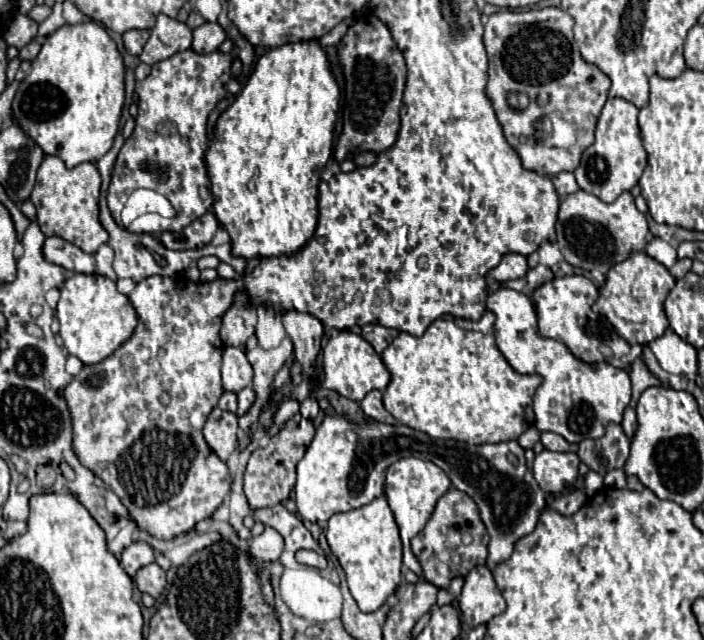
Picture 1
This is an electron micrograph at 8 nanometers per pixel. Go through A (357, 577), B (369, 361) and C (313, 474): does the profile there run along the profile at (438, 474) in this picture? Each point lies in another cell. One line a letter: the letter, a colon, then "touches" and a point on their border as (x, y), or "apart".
A: touches (397, 527)
B: apart
C: touches (421, 459)

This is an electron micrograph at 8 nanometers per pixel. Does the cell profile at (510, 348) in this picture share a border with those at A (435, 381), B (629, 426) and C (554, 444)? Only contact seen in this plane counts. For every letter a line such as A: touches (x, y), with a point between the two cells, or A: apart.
A: touches (513, 367)
B: touches (623, 414)
C: touches (558, 434)

